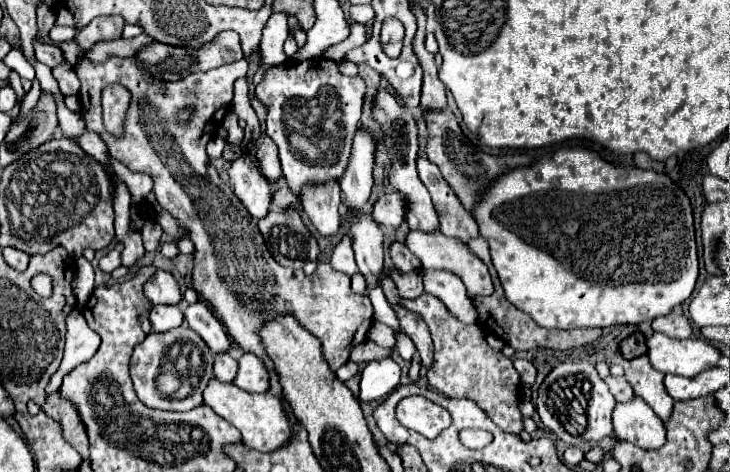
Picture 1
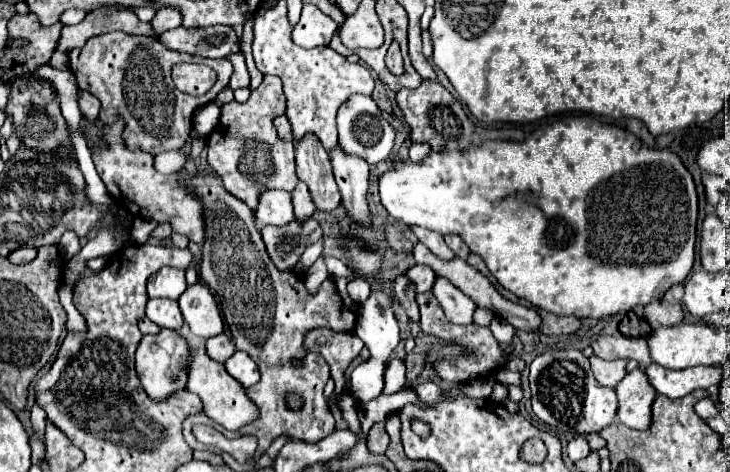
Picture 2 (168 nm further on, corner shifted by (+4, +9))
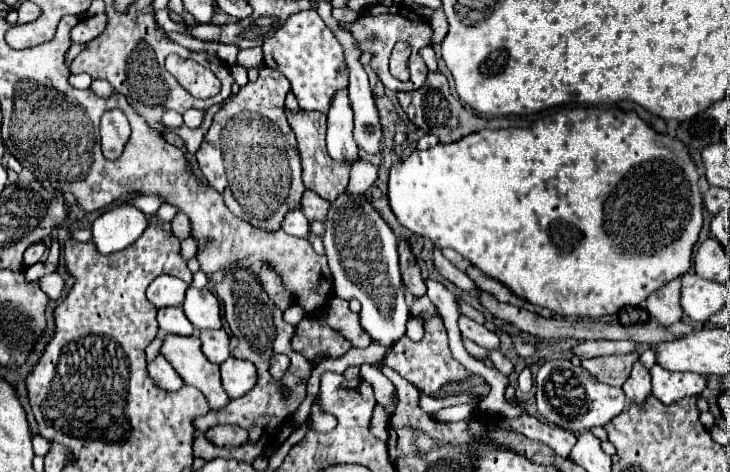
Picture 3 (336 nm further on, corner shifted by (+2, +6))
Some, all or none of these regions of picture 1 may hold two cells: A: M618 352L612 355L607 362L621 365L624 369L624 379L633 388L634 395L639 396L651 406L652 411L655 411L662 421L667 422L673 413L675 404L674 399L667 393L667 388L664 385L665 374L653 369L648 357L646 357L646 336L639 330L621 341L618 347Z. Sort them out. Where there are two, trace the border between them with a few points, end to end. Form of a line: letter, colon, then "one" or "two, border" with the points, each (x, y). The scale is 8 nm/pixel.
A: two, border (618, 352), (625, 358), (645, 355)

